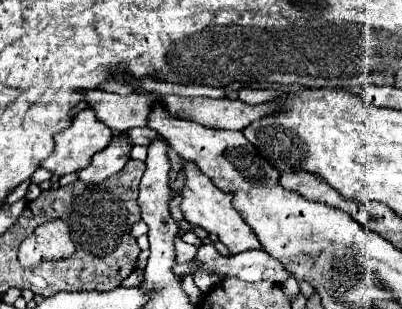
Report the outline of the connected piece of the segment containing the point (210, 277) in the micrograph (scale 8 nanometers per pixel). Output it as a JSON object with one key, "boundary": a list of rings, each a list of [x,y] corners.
{"boundary":[[[198,271],[194,273],[194,283],[198,285],[200,291],[210,291],[212,287],[216,287],[216,283],[220,281],[220,275],[214,271]]]}

